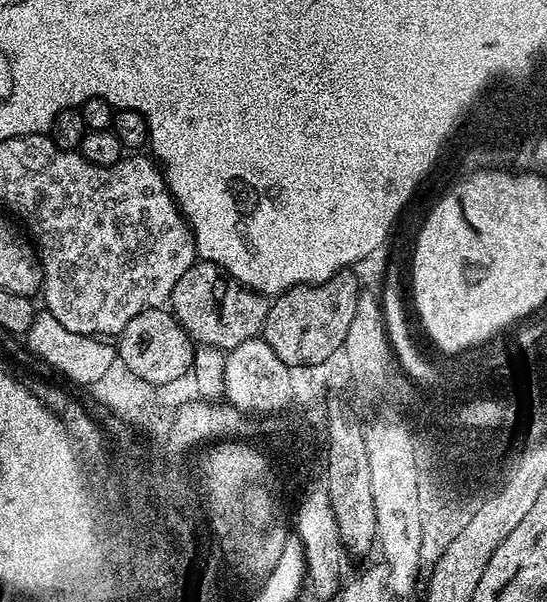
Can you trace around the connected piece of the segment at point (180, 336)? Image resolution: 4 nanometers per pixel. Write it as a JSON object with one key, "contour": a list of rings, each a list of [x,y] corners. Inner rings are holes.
{"contour":[[[166,308],[146,309],[134,316],[125,325],[116,340],[117,357],[128,365],[130,371],[138,378],[143,385],[164,386],[178,381],[182,376],[189,375],[194,365],[194,351],[196,344],[189,333],[179,324],[178,319]]]}

